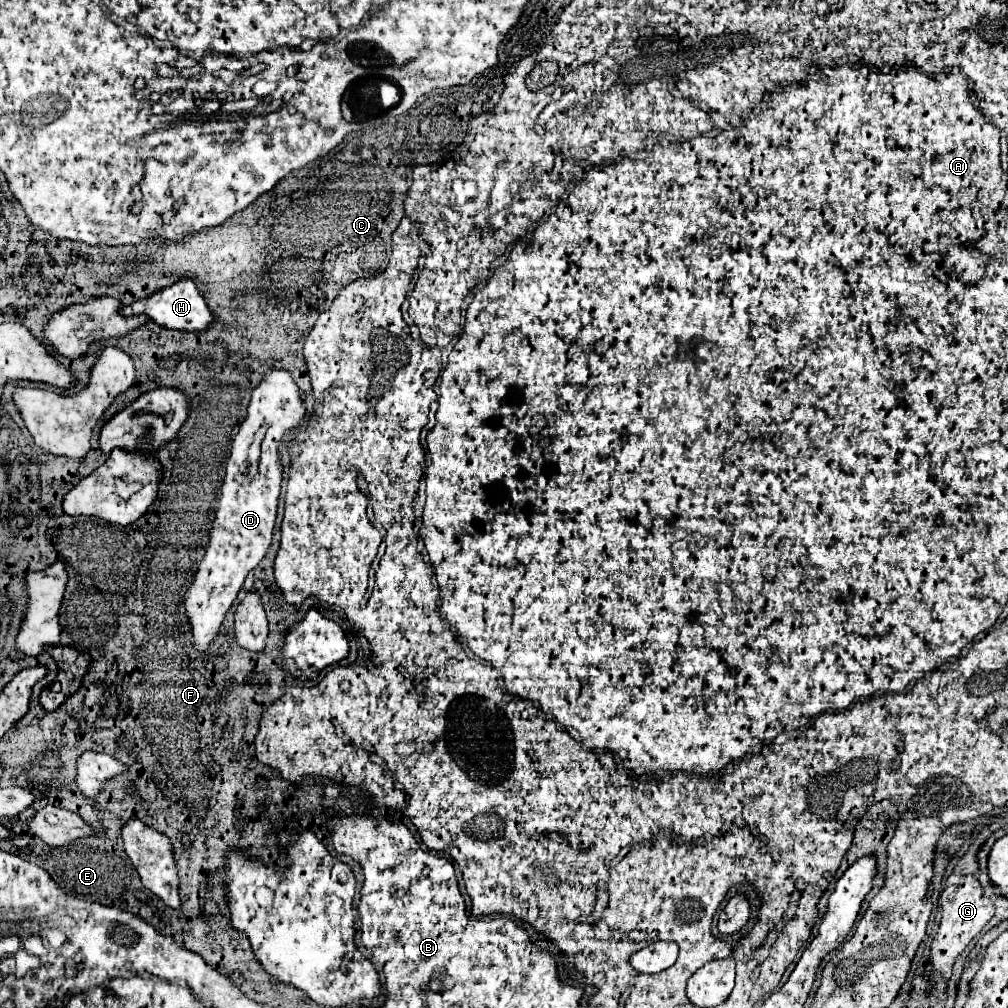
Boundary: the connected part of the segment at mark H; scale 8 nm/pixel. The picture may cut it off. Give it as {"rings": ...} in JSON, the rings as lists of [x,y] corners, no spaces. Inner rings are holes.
{"rings":[[[183,278],[179,280],[177,284],[149,296],[149,298],[143,298],[143,300],[137,300],[133,302],[131,306],[123,306],[121,312],[125,316],[139,316],[139,314],[145,314],[149,316],[155,324],[163,326],[163,328],[169,328],[169,330],[181,330],[181,332],[205,332],[211,324],[213,324],[213,314],[207,306],[207,302],[203,300],[203,296],[199,294],[197,286],[193,284],[193,280],[189,278]]]}

